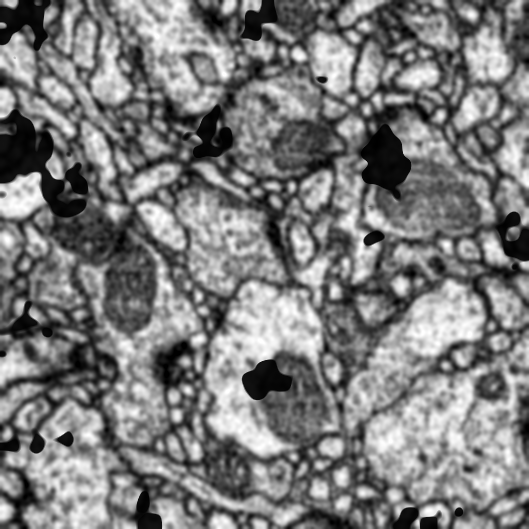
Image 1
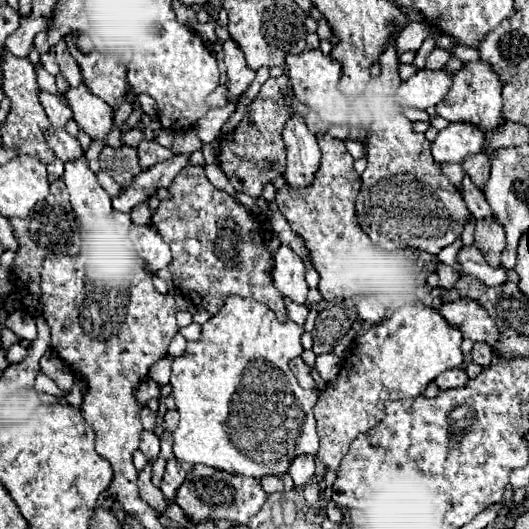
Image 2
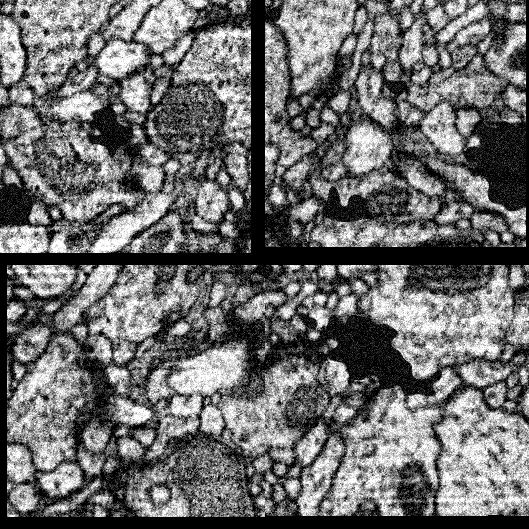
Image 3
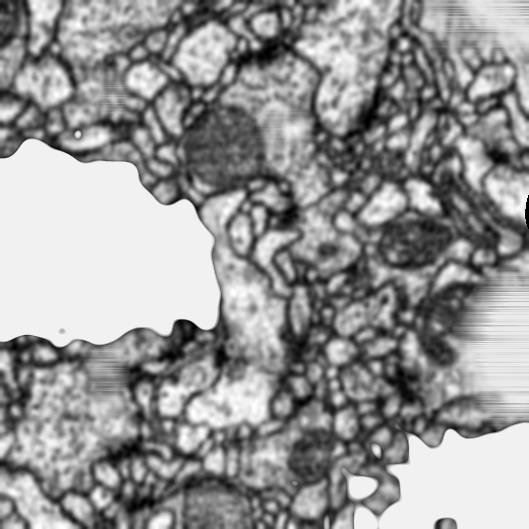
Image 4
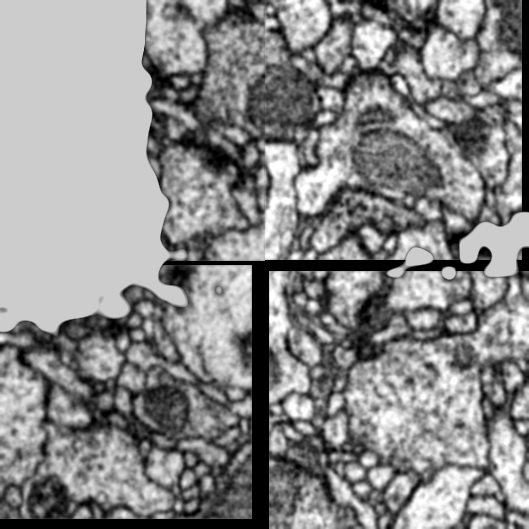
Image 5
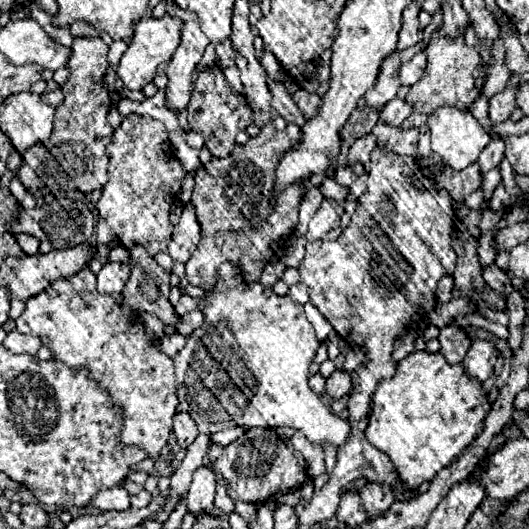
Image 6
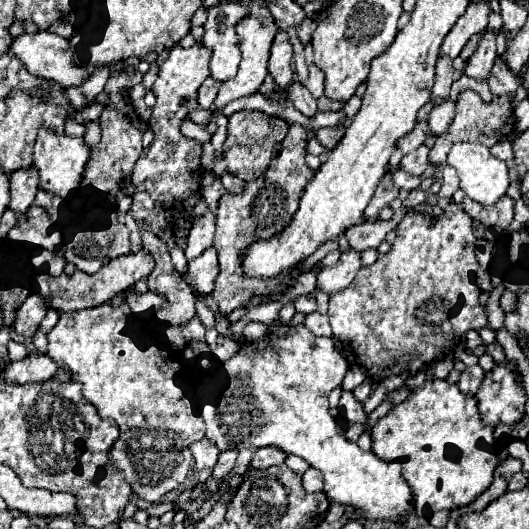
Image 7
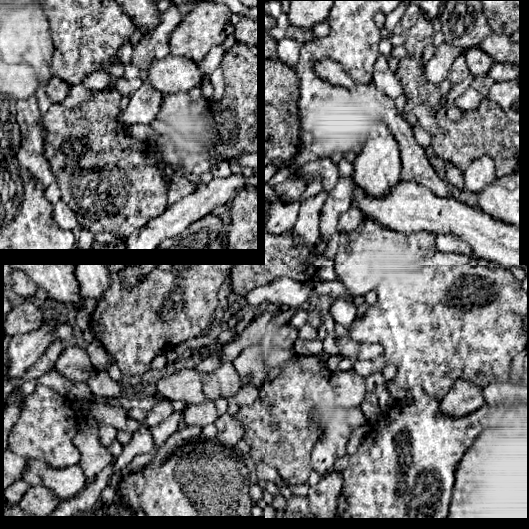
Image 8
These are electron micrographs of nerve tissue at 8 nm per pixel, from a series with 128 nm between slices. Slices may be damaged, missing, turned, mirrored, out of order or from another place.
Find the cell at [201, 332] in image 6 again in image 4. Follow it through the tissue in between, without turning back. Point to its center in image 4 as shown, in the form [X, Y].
[256, 357]

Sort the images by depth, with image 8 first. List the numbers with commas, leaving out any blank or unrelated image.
8, 3, 4, 5, 1, 2, 6, 7

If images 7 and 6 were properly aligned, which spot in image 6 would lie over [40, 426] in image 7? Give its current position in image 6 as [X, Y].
[20, 408]

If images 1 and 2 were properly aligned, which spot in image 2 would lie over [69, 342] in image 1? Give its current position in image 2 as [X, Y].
[47, 349]

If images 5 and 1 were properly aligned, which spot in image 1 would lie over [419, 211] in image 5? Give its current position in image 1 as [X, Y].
[456, 249]

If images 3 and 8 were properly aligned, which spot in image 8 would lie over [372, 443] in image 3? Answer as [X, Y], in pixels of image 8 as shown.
[380, 467]

